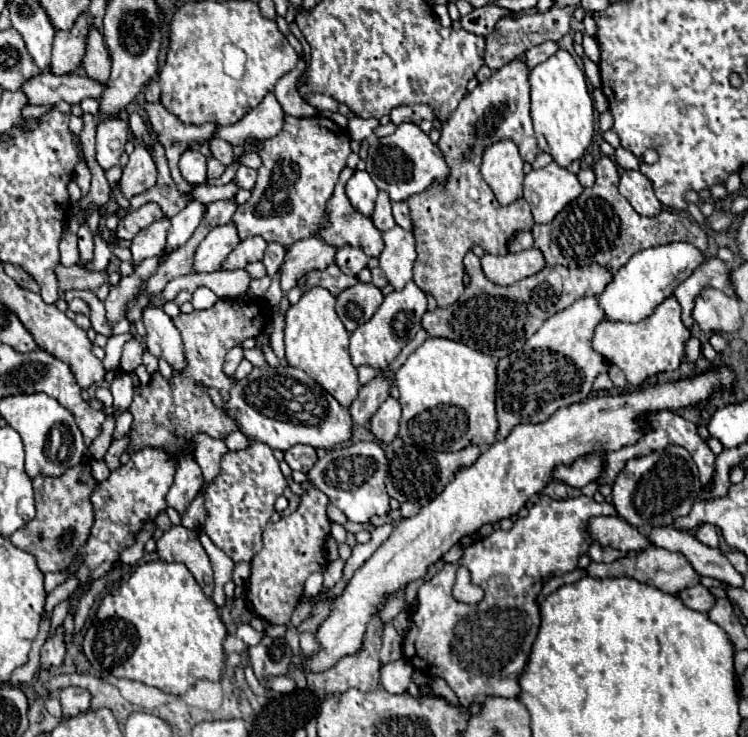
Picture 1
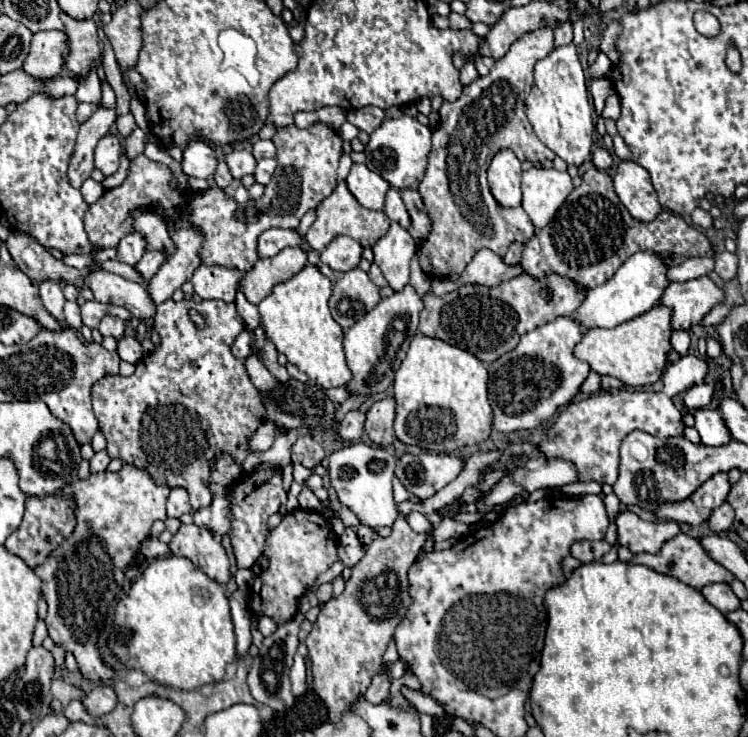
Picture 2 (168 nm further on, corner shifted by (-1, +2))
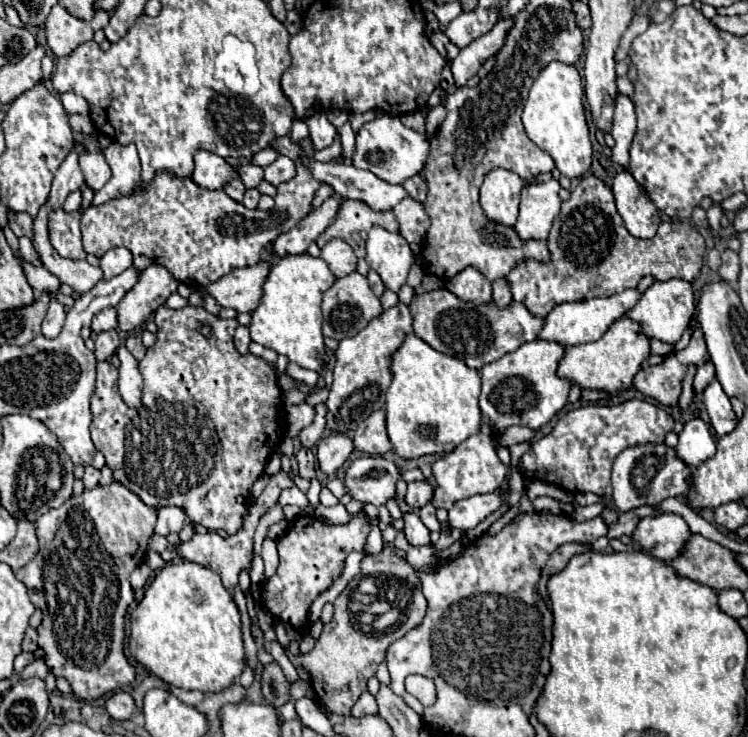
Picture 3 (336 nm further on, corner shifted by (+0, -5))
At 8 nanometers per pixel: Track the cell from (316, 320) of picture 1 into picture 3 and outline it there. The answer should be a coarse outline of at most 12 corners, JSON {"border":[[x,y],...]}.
{"border":[[278,258],[252,340],[322,374],[322,258]]}

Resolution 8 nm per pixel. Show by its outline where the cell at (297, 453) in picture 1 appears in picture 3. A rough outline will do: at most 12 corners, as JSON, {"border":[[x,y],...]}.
{"border":[[308,448],[296,454],[298,474],[312,480],[316,476],[316,456]]}

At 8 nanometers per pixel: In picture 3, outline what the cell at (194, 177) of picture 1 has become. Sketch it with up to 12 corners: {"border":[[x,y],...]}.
{"border":[[198,150],[192,180],[222,190],[238,178],[224,158]]}

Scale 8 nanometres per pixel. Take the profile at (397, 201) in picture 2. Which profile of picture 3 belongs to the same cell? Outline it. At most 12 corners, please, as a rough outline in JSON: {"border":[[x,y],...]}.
{"border":[[406,196],[394,214],[408,242],[422,242],[430,218],[422,202]]}

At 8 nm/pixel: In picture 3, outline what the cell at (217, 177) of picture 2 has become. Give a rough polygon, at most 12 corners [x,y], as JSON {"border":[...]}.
{"border":[[242,180],[230,182],[224,192],[242,202],[244,198],[244,184]]}

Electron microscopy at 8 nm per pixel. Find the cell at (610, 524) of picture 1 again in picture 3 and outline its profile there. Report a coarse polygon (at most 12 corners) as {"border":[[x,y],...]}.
{"border":[[678,514],[642,518],[634,542],[674,560],[692,536]]}

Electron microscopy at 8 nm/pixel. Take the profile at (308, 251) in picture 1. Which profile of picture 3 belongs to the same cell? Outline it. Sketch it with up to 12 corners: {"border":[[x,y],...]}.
{"border":[[270,262],[238,268],[194,288],[188,304],[212,296],[222,308],[252,312]]}

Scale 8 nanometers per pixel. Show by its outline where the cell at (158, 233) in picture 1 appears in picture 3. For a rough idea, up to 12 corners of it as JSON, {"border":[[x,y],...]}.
{"border":[[112,248],[100,258],[104,280],[132,266],[128,248]]}

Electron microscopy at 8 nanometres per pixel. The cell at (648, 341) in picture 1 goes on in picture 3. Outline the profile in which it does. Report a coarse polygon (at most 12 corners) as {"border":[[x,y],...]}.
{"border":[[618,318],[566,348],[556,374],[582,390],[632,388],[650,338]]}

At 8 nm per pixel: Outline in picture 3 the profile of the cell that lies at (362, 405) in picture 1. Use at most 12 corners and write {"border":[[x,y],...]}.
{"border":[[328,434],[316,448],[328,476],[344,466],[354,444],[346,434]]}

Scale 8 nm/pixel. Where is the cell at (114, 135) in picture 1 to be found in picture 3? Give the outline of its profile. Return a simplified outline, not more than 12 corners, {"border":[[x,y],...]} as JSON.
{"border":[[84,152],[78,162],[88,188],[110,180],[102,152]]}

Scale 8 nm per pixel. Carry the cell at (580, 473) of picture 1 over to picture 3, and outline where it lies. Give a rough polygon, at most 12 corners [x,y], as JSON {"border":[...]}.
{"border":[[498,490],[458,500],[446,524],[466,532],[504,502]]}

